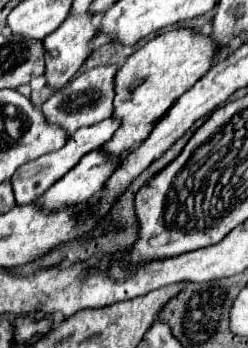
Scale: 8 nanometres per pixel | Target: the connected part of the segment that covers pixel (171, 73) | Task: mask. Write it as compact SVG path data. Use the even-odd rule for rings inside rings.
M172 29L136 49L114 77L116 97L112 119L120 119L120 127L102 147L104 153L108 157L120 157L122 153L138 147L150 135L154 125L166 115L166 111L176 103L176 99L212 67L214 55L216 49L210 37L190 29Z

